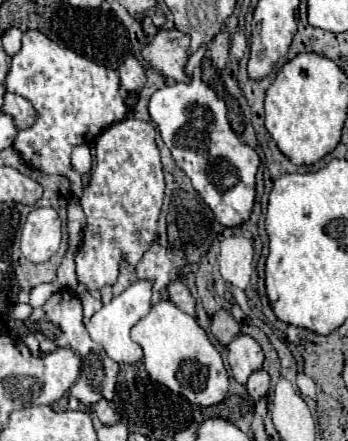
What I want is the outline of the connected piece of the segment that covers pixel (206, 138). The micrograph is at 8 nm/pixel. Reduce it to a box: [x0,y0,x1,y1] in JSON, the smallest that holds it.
[149,45,261,227]

